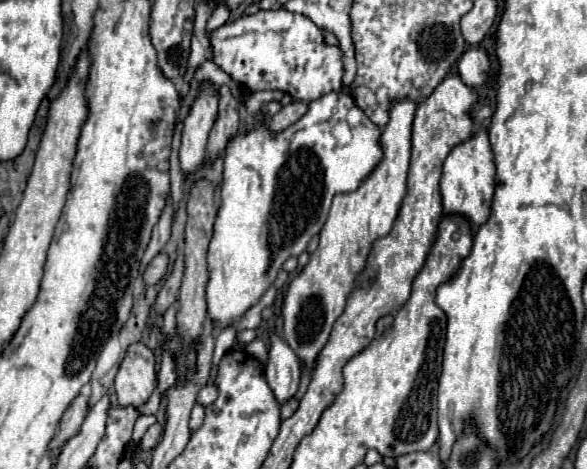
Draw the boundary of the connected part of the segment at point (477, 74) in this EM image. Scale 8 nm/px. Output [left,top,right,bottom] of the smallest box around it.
[457,47,489,87]

